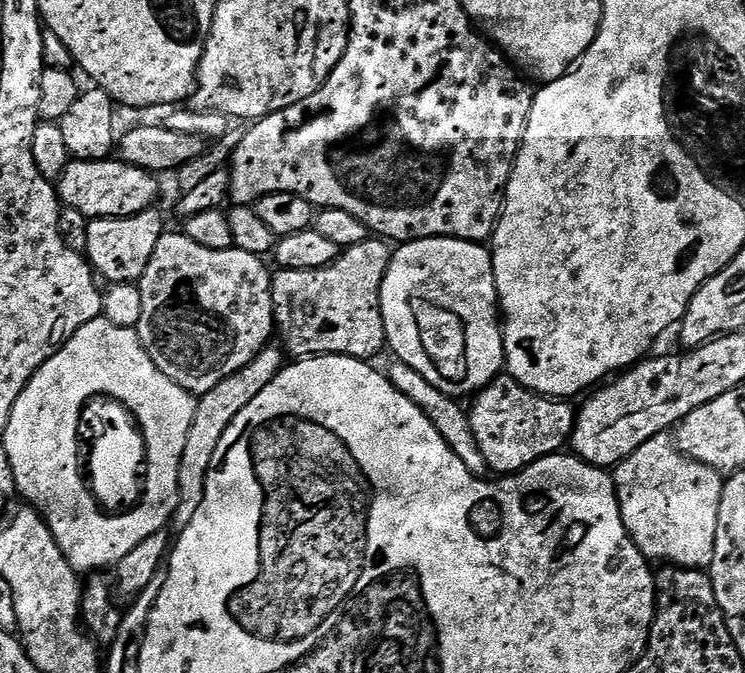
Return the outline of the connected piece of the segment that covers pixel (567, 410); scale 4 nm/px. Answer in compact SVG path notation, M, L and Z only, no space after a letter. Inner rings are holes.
M501 374L496 379L477 392L474 401L470 404L468 417L470 426L474 430L474 438L478 438L478 450L482 450L482 456L486 458L488 468L496 471L496 474L511 474L520 472L523 468L530 467L547 456L557 455L560 448L569 443L574 430L577 409L571 408L569 401L564 398L549 398L541 396L538 392L532 392L523 388L515 378L507 374Z

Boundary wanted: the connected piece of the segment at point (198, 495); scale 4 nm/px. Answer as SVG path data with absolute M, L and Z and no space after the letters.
M269 346L261 350L251 362L242 370L230 374L214 390L203 393L196 401L194 410L194 422L190 422L190 434L186 434L186 447L182 450L182 462L178 466L178 503L176 512L171 518L173 525L177 524L177 529L184 529L192 521L194 514L198 514L198 506L202 506L202 498L206 494L206 478L210 470L210 462L214 462L214 450L218 450L218 442L222 442L222 434L274 382L274 378L285 367L286 356L279 347Z

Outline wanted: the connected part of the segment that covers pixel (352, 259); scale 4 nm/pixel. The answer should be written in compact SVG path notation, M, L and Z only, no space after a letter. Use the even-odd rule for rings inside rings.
M369 238L358 246L343 249L339 258L325 268L280 270L273 275L274 328L289 357L349 356L371 361L372 356L385 351L380 291L392 261L393 249L387 246L383 239Z

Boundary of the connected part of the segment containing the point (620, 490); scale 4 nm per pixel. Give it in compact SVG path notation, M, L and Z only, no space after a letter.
M671 435L650 438L630 458L617 464L614 469L616 497L622 510L622 522L630 538L638 546L642 555L649 561L664 560L665 565L678 568L708 570L714 558L714 534L718 534L718 506L722 502L724 480L721 473L715 472L697 460L691 460L685 452L676 447Z

